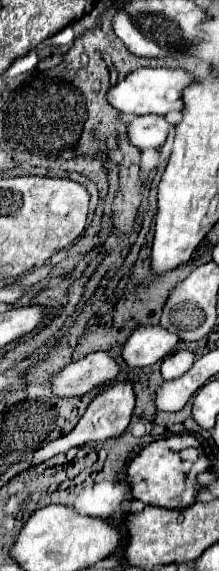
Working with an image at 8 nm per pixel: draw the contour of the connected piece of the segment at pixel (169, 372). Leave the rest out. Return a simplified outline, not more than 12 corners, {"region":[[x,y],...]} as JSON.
{"region":[[191,351],[163,359],[161,375],[165,381],[179,379],[193,367]]}

